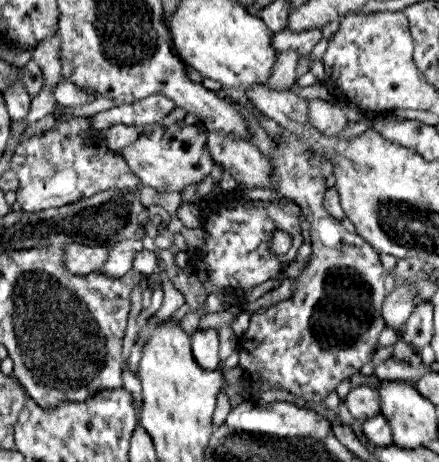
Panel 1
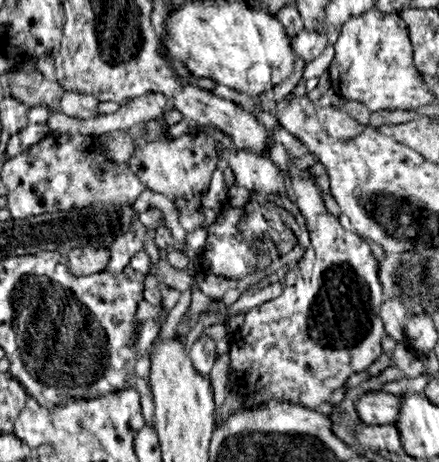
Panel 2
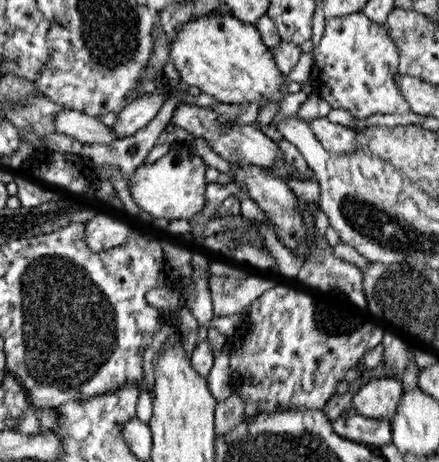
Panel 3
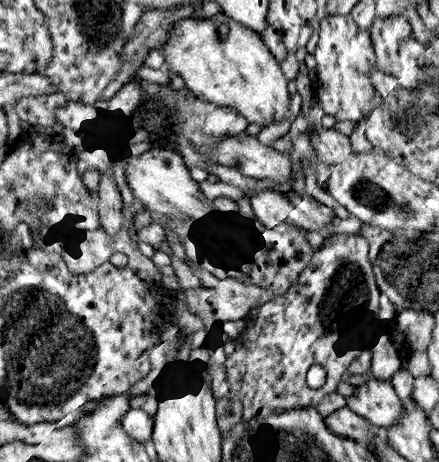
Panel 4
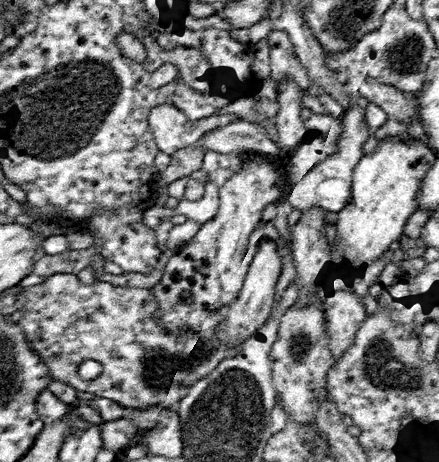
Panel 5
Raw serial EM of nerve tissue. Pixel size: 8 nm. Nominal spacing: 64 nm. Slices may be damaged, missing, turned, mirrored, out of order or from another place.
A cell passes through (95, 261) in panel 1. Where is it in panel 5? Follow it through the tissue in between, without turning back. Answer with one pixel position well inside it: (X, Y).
(172, 132)

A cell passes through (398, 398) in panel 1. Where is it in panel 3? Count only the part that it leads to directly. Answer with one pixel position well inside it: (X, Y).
(418, 427)

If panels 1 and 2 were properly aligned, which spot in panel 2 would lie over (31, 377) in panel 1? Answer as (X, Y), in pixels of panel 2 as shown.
(33, 371)

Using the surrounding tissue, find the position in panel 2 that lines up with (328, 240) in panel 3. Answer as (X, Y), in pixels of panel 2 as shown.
(335, 221)

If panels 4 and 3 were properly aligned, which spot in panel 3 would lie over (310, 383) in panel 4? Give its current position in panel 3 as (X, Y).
(309, 388)

